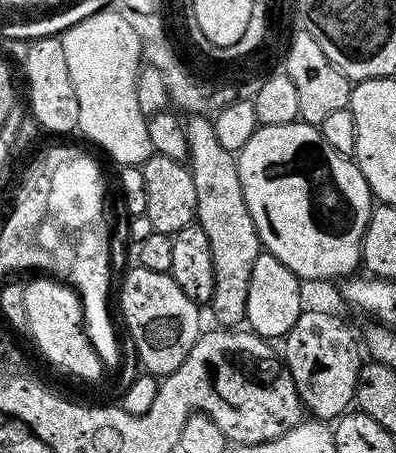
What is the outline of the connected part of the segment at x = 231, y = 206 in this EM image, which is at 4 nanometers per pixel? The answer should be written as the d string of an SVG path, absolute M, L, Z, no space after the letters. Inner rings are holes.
M192 114L185 126L193 189L197 189L195 217L198 227L205 229L205 237L209 237L209 249L213 252L215 284L209 310L219 322L216 324L239 325L247 318L249 277L253 277L253 261L257 261L261 254L257 225L253 225L253 217L249 217L249 205L245 205L245 193L241 193L236 156L225 149L221 141L217 141L214 122L206 114Z

